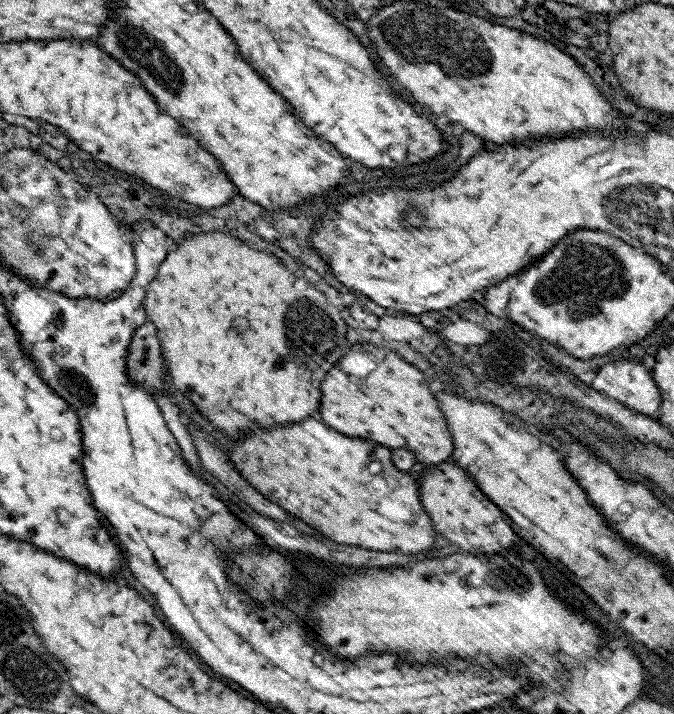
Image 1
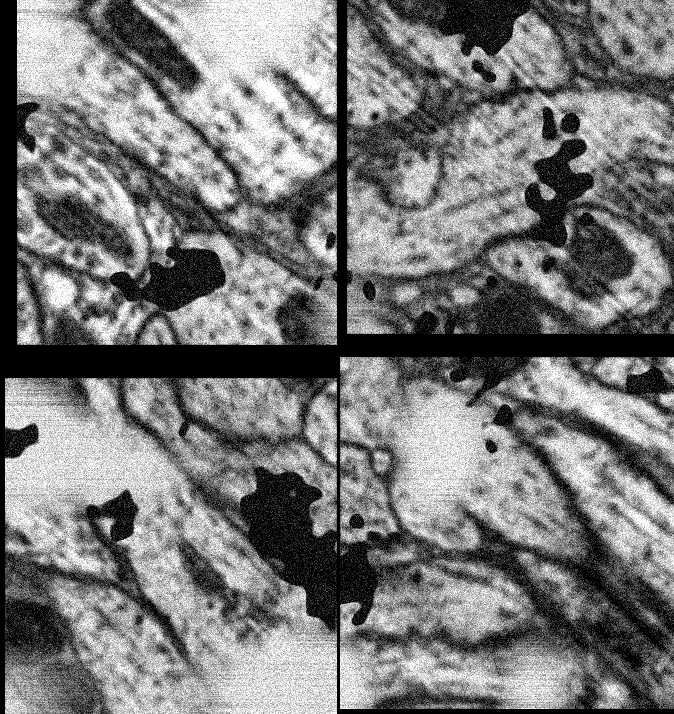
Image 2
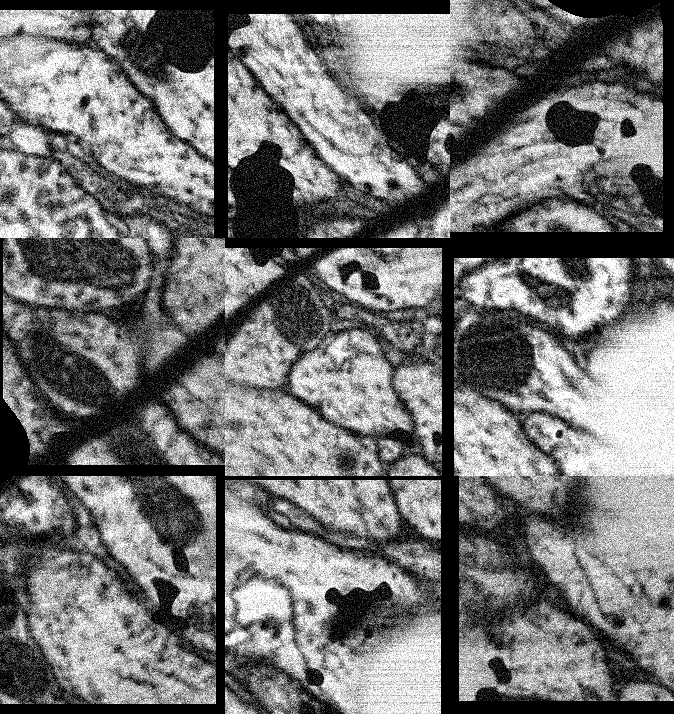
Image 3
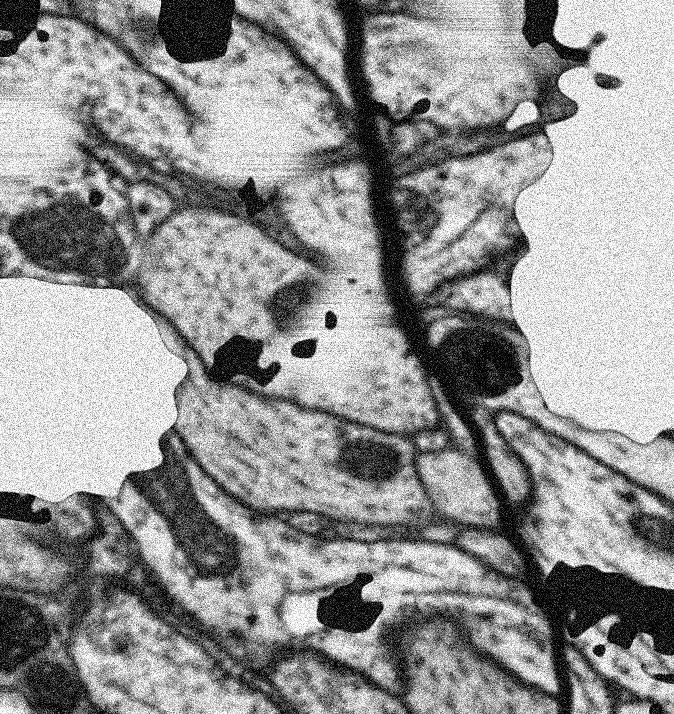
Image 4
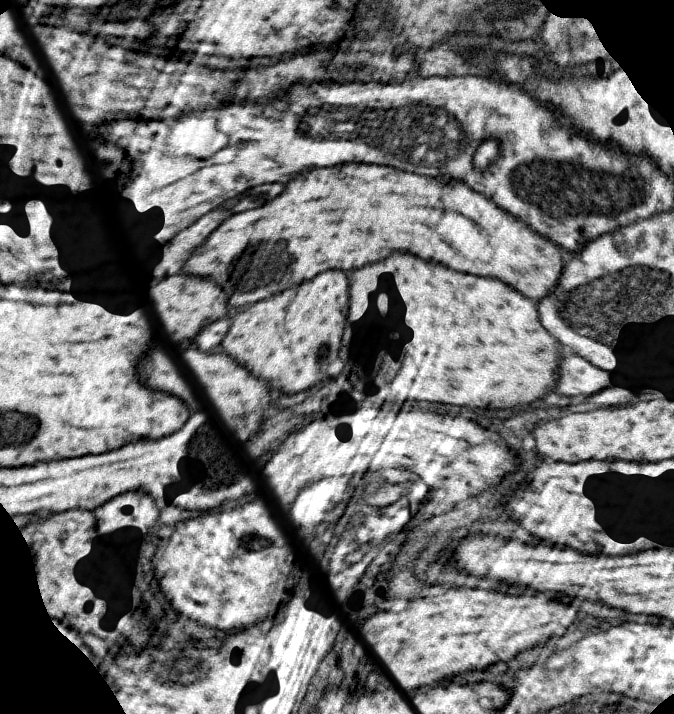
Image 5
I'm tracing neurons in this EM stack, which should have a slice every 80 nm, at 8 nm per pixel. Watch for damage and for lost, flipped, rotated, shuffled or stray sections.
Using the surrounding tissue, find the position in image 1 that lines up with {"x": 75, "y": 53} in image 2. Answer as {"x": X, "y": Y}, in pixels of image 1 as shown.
{"x": 81, "y": 74}

